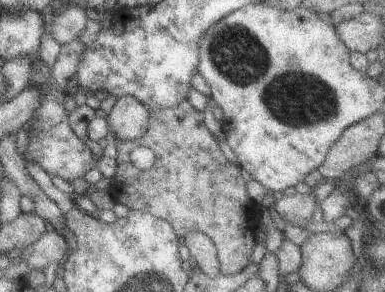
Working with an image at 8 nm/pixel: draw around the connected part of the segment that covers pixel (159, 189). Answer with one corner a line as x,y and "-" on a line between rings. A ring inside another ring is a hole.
186,99
171,108
154,108
149,111
146,133
135,140
115,140
117,150
116,173
111,181
118,185
111,185
120,189
122,196
117,203
126,205
130,210
142,210
154,217
167,221
177,237
184,237
188,232
202,232
206,234
215,247
219,270
222,274
235,274
244,269
250,262
248,257
254,245
253,231
258,227
258,221
263,210
261,205
252,201
246,193
245,181
240,177
240,167
228,163
220,153
214,137
202,125
202,113
192,108
-
146,145
154,151
156,161
145,170
137,170
129,162
129,153
135,147

